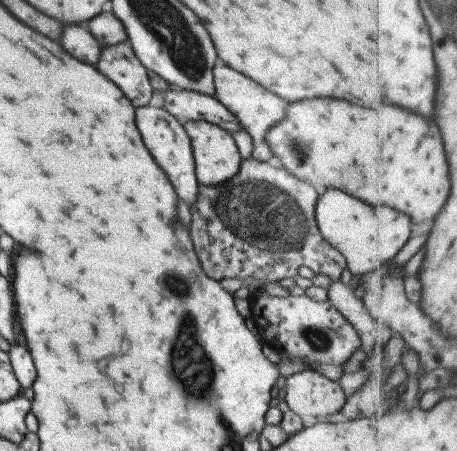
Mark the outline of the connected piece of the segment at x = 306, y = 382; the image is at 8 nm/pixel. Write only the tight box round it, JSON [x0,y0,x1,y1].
[285,368,346,417]

